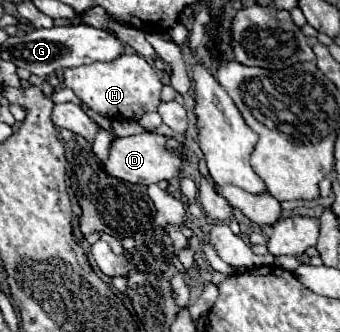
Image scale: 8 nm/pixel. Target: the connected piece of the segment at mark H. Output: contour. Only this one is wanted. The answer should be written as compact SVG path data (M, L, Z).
M124 53L114 61L96 61L84 67L66 69L64 85L70 87L92 111L110 119L124 117L134 121L148 111L156 111L156 107L160 105L162 91L162 83L152 65L148 65L146 59L136 53Z

